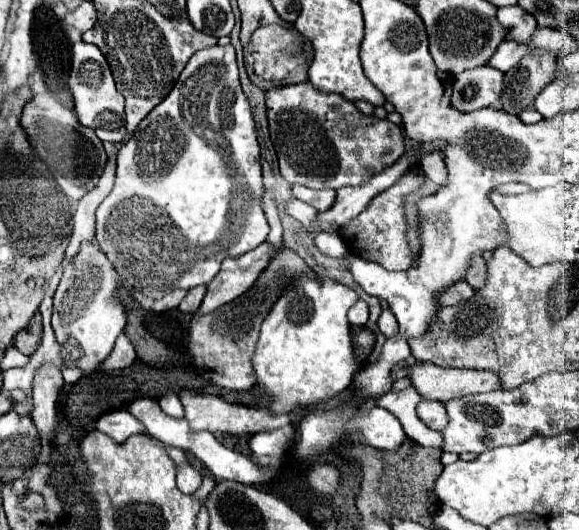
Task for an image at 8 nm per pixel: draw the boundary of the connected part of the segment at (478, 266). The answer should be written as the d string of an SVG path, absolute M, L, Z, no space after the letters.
M475 256L471 260L471 266L469 266L469 272L467 272L467 282L473 286L473 288L483 288L485 286L485 274L487 274L487 264L481 256Z

